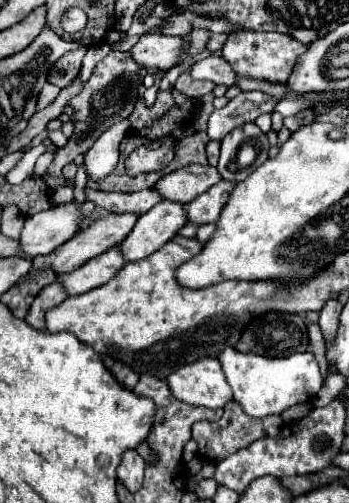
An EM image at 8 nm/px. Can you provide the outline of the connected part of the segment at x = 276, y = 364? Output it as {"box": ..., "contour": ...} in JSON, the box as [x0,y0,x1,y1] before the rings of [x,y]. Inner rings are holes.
{"box":[219,348,321,418],"contour":[[[227,348],[219,356],[219,362],[227,376],[227,382],[233,388],[235,400],[253,418],[281,414],[293,404],[309,402],[321,390],[321,372],[311,352],[293,354],[291,358],[263,358],[257,354],[243,354],[235,348]]]}

